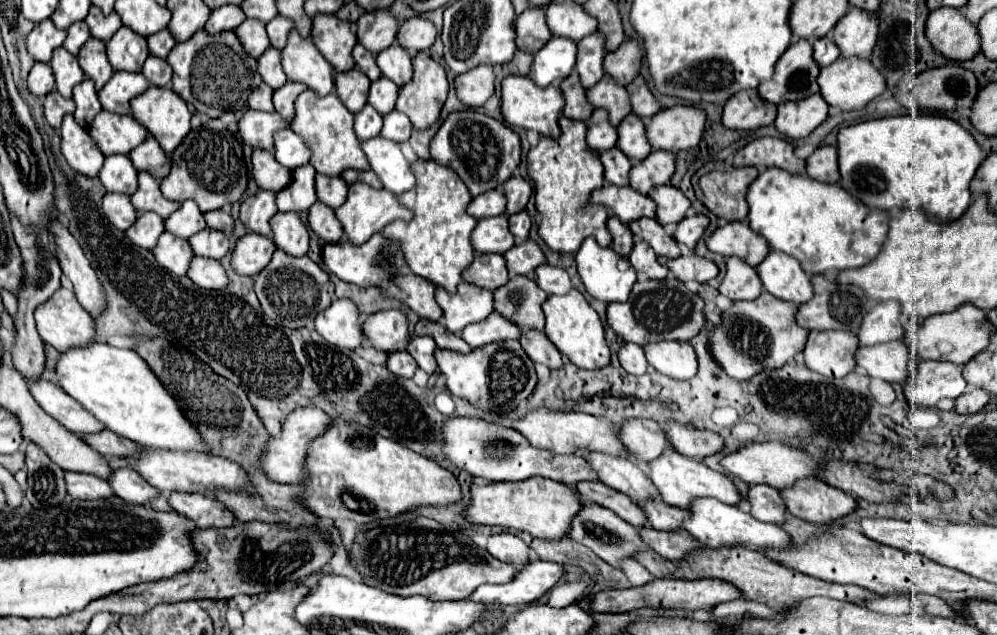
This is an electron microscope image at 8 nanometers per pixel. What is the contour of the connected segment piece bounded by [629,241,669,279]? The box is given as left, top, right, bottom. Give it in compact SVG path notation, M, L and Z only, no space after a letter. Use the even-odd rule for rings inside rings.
M639 241L633 247L629 261L637 269L637 273L645 273L649 279L665 279L665 275L669 273L669 269L665 265L659 265L655 251L645 241Z

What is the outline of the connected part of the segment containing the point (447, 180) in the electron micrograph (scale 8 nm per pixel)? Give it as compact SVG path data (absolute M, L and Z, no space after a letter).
M417 159L411 169L417 177L417 187L403 193L399 197L399 203L413 208L415 217L413 221L393 221L383 229L383 235L387 239L401 241L401 249L413 273L425 277L439 287L445 287L449 293L455 293L457 285L463 281L463 269L467 269L467 265L471 265L471 261L475 259L471 233L479 221L467 213L467 205L473 197L453 169L439 165L433 159Z

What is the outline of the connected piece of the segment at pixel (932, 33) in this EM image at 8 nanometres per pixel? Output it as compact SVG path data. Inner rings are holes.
M939 7L927 19L927 39L931 45L953 61L967 61L981 51L977 27L967 21L961 9Z

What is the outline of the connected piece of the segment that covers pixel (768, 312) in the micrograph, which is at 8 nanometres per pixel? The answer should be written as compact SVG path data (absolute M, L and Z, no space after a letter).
M763 291L761 297L753 301L735 301L733 307L721 315L723 321L713 329L713 335L709 339L715 361L729 377L741 381L747 381L755 373L761 373L761 369L783 367L797 353L801 353L807 343L809 331L797 325L795 313L797 305L779 301L767 291Z

